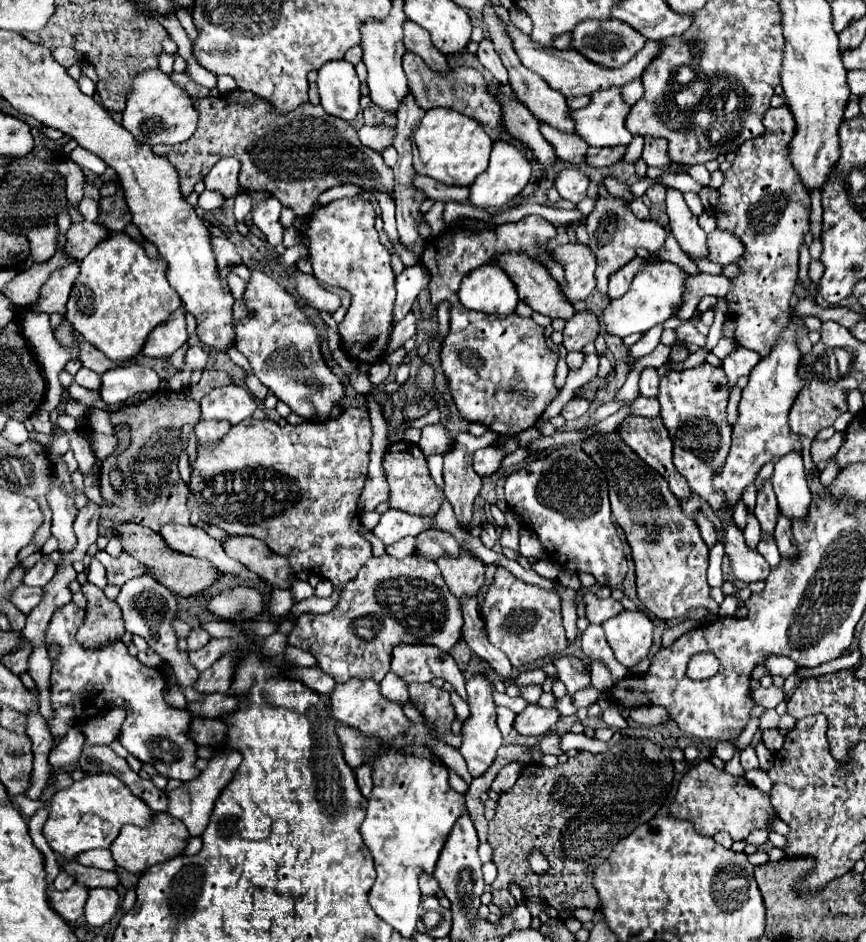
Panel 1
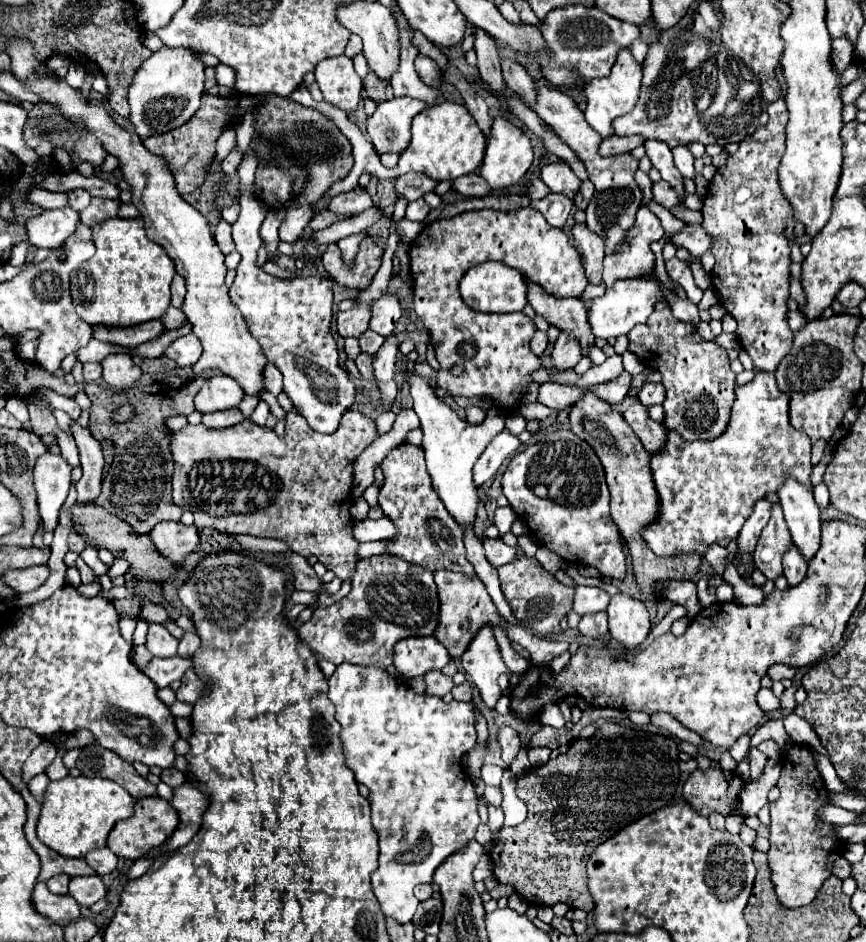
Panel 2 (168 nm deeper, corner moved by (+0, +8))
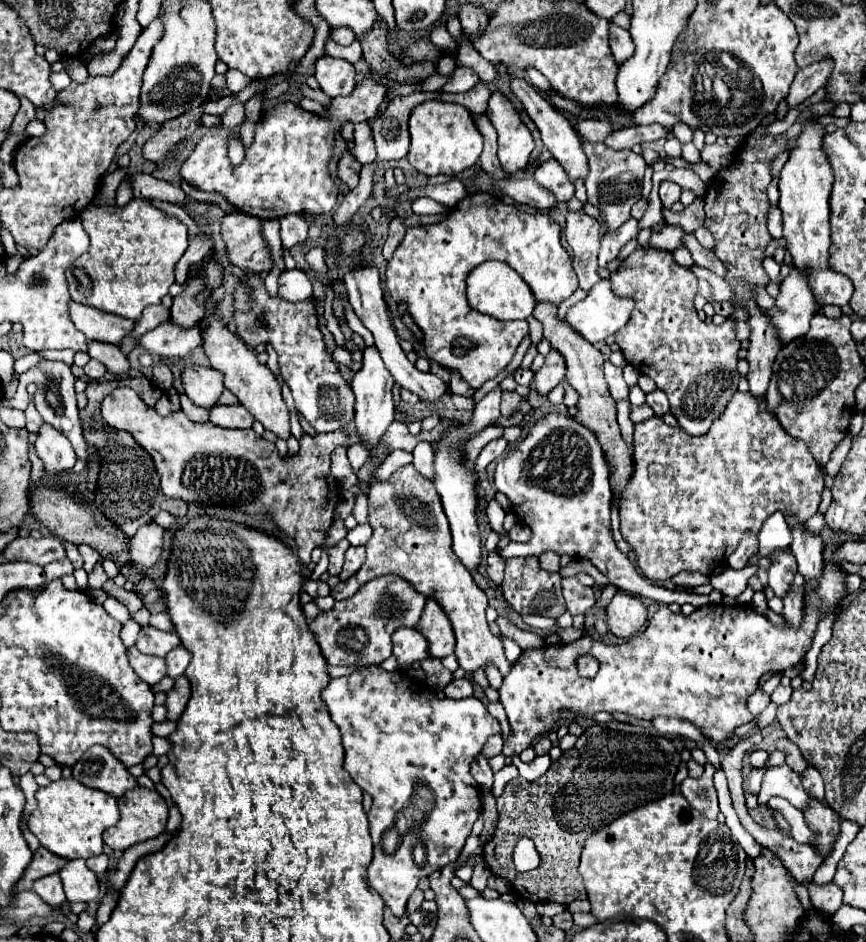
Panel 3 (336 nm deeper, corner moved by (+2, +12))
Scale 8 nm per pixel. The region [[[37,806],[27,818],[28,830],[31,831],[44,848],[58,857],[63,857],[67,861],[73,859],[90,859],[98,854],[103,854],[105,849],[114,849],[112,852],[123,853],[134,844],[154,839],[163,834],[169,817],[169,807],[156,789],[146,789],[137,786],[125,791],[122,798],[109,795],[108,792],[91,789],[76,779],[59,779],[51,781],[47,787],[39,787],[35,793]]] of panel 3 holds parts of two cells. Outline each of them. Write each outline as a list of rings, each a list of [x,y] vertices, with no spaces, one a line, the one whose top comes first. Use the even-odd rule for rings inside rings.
[[[73,778],[51,781],[47,787],[39,787],[35,797],[37,806],[28,815],[27,826],[40,842],[41,848],[67,861],[79,858],[87,860],[105,852],[102,839],[104,830],[120,820],[116,797],[86,787]]]
[[[142,786],[134,787],[125,791],[122,798],[117,798],[117,803],[120,820],[104,830],[102,835],[108,851],[110,847],[110,849],[114,849],[112,852],[123,853],[134,844],[149,841],[149,839],[154,839],[163,834],[169,817],[169,807],[167,807],[166,801],[156,789],[146,789],[146,787]]]

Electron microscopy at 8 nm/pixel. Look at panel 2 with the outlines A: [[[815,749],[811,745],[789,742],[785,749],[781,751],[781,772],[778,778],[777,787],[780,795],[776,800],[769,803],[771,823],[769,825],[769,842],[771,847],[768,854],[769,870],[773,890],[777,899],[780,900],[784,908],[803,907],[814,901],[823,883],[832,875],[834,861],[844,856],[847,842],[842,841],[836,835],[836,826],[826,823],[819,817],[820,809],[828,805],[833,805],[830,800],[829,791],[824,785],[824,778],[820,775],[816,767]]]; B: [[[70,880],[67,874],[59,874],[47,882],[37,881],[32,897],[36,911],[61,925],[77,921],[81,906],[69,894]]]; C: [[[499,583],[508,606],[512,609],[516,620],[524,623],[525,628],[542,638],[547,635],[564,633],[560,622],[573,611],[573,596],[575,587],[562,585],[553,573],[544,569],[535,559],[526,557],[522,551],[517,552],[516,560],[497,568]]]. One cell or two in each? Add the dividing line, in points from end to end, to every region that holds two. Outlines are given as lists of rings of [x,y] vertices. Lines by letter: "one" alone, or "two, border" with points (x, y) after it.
A: one
B: two, border (46, 882), (45, 885), (53, 893), (68, 894)
C: one

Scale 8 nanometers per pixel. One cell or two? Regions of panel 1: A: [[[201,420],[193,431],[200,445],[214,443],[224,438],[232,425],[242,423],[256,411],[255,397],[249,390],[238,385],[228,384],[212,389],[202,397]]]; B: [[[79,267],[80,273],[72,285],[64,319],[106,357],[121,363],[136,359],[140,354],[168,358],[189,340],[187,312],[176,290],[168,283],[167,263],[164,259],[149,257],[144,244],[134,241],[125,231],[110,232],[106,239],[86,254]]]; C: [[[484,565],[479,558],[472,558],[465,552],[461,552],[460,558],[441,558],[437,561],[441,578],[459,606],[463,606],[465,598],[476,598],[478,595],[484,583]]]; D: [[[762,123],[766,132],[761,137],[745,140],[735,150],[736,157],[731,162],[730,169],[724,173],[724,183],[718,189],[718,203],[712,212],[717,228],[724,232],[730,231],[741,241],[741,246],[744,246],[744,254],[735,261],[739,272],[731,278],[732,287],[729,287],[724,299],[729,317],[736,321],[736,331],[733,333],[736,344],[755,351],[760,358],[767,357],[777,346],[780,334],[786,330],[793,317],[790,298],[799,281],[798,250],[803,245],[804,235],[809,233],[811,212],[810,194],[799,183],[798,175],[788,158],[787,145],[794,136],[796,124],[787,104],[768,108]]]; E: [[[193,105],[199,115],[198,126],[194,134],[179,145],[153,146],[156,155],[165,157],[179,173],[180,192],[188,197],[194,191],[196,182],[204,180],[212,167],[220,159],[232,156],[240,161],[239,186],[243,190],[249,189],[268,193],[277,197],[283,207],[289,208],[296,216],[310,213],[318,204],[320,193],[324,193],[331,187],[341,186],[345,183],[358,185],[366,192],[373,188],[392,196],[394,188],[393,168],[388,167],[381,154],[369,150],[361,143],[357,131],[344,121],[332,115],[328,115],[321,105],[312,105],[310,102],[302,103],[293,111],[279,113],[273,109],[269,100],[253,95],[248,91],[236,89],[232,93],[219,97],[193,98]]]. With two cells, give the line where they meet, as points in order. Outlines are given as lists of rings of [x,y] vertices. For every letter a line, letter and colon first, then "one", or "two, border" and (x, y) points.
A: two, border (201, 420), (224, 419), (231, 425)
B: two, border (181, 304), (167, 319), (157, 325), (147, 335), (140, 348), (141, 353)
C: one
D: one
E: one

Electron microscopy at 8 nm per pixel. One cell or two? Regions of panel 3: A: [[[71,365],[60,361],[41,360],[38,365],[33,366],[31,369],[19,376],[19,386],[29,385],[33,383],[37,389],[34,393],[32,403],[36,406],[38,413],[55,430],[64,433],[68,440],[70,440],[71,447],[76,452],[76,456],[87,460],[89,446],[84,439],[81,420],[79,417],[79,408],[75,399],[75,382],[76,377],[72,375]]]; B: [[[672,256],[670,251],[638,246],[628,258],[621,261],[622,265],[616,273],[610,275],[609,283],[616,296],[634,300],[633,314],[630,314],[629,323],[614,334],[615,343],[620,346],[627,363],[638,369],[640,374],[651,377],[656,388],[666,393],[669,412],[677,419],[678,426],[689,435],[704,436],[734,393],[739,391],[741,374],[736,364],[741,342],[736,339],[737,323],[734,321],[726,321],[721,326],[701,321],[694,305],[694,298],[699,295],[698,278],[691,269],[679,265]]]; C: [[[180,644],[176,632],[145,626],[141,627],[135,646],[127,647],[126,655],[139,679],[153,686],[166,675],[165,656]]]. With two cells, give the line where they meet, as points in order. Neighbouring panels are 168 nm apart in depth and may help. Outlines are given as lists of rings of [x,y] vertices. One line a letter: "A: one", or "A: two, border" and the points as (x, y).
A: one
B: one
C: two, border (134, 646), (141, 652), (164, 658)

